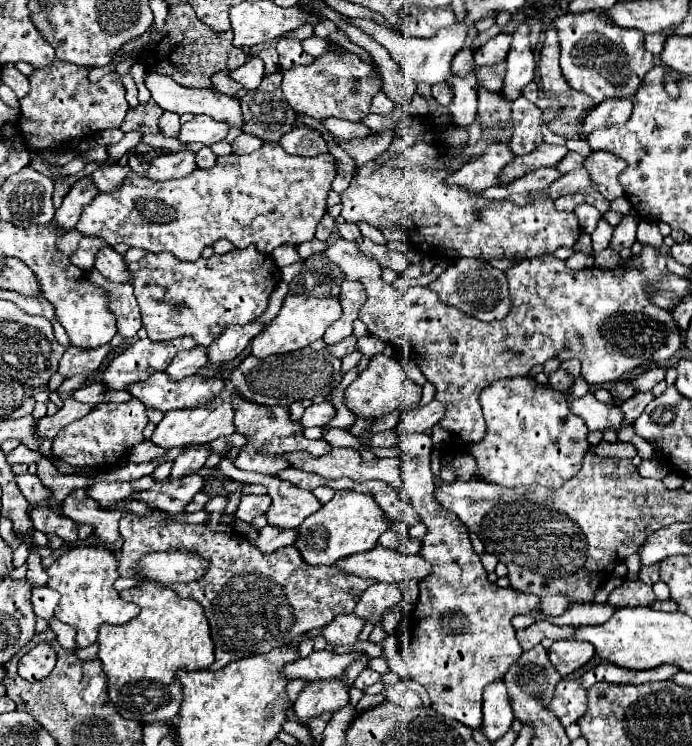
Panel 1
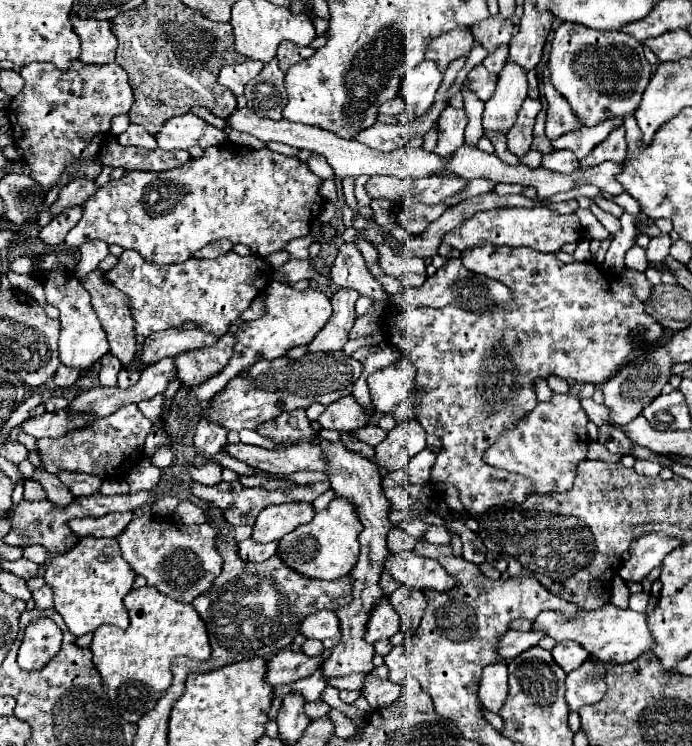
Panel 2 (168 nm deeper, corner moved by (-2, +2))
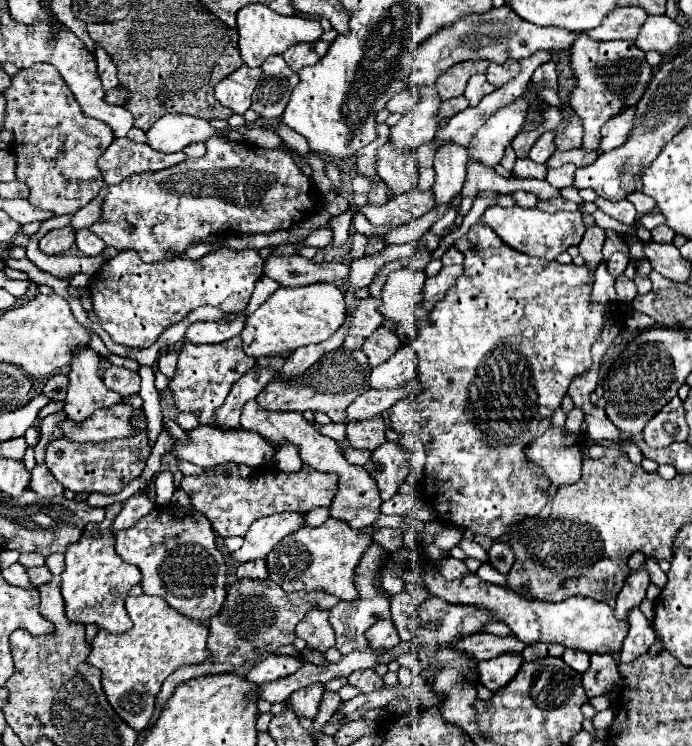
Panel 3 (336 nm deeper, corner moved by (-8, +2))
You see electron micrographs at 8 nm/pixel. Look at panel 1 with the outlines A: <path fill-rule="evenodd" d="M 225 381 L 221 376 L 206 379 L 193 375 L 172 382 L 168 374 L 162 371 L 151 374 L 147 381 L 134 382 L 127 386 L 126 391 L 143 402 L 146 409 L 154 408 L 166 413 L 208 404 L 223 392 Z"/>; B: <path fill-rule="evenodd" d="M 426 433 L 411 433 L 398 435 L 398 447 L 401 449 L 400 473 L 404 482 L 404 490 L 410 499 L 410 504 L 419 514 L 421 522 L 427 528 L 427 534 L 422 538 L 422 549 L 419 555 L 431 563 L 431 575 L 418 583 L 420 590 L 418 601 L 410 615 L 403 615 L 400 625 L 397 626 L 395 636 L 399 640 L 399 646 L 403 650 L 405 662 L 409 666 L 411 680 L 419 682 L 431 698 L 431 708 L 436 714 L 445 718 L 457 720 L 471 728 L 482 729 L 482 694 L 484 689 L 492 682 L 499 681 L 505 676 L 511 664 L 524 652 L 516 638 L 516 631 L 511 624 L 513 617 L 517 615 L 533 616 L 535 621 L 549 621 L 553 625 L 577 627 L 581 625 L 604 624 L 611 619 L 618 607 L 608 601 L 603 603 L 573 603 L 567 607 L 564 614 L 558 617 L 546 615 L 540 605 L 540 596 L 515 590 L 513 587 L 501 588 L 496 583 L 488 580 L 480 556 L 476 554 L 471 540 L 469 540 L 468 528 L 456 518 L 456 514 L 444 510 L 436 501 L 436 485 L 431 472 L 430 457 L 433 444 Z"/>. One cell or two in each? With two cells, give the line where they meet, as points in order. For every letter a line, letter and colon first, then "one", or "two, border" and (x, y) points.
A: one
B: one

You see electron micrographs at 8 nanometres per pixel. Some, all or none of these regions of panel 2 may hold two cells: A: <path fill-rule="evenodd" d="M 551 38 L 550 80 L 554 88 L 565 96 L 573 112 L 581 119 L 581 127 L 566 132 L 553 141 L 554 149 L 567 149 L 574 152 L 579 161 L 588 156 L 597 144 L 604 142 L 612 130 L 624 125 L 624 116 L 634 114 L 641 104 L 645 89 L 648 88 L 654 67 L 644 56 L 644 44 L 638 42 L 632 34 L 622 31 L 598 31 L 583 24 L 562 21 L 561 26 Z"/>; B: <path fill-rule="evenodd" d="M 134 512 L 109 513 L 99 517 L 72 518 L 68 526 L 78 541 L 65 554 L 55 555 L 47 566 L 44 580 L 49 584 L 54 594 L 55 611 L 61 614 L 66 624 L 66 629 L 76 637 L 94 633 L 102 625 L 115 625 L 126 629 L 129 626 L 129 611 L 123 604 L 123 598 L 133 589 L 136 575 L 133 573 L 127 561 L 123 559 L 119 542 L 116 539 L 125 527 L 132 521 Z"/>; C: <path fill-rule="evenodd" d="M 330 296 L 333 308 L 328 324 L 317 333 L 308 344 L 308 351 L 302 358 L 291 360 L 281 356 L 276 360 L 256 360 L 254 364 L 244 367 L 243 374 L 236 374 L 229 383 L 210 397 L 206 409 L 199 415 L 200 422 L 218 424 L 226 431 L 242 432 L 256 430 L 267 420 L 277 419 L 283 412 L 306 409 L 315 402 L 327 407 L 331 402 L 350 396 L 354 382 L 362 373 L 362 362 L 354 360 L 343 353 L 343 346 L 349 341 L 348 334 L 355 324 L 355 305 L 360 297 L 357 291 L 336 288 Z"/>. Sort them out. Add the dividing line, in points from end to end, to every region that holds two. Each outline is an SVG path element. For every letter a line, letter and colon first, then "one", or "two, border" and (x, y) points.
A: two, border (623, 117), (610, 116), (594, 124), (582, 125)
B: two, border (115, 538), (86, 535), (78, 539)
C: two, border (308, 351), (325, 351), (341, 351)

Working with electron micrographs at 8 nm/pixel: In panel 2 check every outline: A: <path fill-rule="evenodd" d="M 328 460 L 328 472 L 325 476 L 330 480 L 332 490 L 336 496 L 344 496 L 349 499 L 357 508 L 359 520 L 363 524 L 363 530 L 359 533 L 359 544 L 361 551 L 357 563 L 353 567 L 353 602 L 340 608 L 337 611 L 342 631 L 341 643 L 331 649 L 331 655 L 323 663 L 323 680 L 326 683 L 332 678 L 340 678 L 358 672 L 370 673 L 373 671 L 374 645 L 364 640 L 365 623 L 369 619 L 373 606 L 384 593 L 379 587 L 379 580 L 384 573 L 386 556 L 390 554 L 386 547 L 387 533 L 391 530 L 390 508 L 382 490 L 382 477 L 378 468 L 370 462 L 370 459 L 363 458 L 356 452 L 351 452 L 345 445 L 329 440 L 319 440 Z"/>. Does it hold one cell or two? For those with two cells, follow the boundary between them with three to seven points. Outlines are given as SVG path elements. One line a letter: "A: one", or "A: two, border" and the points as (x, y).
A: one

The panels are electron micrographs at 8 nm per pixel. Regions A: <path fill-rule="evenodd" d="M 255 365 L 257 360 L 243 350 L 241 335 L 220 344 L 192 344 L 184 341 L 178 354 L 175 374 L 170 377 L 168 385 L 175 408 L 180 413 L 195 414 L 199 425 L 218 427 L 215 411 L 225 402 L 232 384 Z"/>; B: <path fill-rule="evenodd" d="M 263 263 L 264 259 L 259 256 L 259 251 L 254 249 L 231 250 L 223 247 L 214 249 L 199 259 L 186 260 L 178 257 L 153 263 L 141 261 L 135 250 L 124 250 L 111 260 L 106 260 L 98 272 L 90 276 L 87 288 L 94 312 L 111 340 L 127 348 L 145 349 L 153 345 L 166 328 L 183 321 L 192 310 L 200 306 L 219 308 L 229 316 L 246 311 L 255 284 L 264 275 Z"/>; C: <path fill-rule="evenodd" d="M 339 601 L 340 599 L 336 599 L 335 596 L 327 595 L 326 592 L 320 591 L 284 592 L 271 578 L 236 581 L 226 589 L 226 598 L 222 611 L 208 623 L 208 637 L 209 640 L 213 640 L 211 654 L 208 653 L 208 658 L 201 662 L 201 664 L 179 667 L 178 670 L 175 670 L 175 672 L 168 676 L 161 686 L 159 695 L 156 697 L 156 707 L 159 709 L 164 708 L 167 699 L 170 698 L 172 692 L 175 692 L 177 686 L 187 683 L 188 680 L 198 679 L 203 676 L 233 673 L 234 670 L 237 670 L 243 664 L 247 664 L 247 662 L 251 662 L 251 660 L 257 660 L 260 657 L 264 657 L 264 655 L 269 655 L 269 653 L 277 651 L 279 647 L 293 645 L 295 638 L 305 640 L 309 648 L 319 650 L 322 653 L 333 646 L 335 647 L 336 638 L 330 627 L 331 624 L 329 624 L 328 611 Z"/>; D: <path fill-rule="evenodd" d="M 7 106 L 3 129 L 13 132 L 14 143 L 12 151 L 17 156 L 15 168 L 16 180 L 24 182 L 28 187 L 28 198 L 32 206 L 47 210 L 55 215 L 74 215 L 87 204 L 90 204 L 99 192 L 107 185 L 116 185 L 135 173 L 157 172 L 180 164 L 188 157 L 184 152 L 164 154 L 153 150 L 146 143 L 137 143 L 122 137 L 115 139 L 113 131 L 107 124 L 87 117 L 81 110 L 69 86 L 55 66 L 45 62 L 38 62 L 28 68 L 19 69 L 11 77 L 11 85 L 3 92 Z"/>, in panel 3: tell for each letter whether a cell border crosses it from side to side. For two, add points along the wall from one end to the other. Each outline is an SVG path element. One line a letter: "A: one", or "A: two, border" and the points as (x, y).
A: one
B: one
C: two, border (327, 611), (319, 607), (313, 607), (296, 624), (294, 628), (294, 635), (296, 637)
D: two, border (114, 138), (95, 161), (95, 166), (99, 170), (104, 182)

